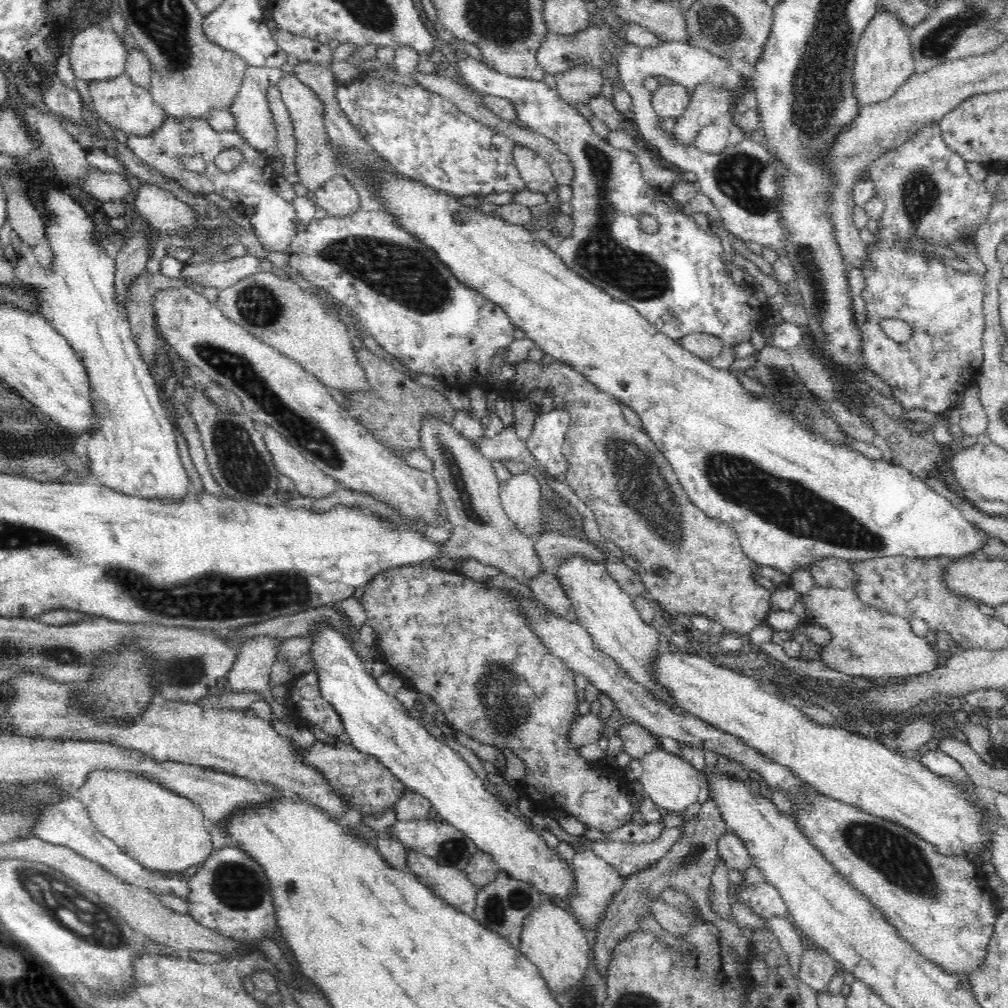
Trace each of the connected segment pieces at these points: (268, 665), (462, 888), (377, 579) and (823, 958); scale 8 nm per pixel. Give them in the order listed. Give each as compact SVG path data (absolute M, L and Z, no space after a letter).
M254 636L244 640L230 672L220 682L223 692L256 692L268 702L274 702L269 687L270 670L277 660L277 648L283 640L269 636Z
M407 847L409 870L416 875L435 896L459 912L474 915L478 889L468 879L466 872L452 866L442 866L438 861Z
M427 564L404 565L394 567L393 569L384 570L378 573L367 585L364 586L364 594L360 598L362 606L365 608L367 616L367 624L372 626L377 634L377 648L381 660L390 666L389 670L392 674L402 674L405 678L405 684L409 685L416 692L423 692L432 697L432 700L438 706L439 711L443 712L454 728L471 736L474 740L492 746L506 746L512 748L514 754L518 756L525 765L526 776L522 779L524 786L522 797L526 797L535 807L537 814L547 816L547 813L565 810L566 814L570 814L584 824L586 829L601 830L608 833L624 824L632 822L632 814L636 811L630 803L629 792L632 783L626 778L625 770L615 769L608 765L607 759L592 762L589 764L580 753L577 746L571 744L568 738L569 730L574 724L578 715L576 708L580 703L578 701L577 688L575 685L575 672L570 670L566 663L552 654L547 646L539 639L534 630L531 630L527 621L527 616L519 608L519 604L505 594L505 591L496 588L487 589L484 585L485 580L476 581L466 577L462 572L446 570L442 568L434 568Z
M816 948L806 951L799 966L799 978L814 990L825 990L836 975L836 960Z

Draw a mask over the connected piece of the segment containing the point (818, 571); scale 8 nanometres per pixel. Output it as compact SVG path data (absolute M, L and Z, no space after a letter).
M820 558L810 566L809 571L818 586L852 589L858 584L856 572L850 569L850 561L841 558Z

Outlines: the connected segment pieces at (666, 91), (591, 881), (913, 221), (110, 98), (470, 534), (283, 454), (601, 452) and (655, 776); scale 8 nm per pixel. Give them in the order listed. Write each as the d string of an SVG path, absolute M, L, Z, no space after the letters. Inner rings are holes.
M678 83L658 86L652 95L652 106L656 114L662 118L672 118L677 121L684 110L688 108L690 102L690 95L688 95L688 88Z
M578 849L574 854L571 867L574 872L576 894L570 897L570 913L582 930L595 930L598 921L603 920L615 897L621 892L628 876L618 874L611 864L600 858L593 850Z
M940 124L922 126L904 144L886 150L870 166L869 179L874 183L876 196L886 206L878 221L878 230L873 232L876 241L865 247L871 262L869 269L862 269L865 287L861 296L865 302L867 319L861 326L861 355L865 366L876 373L892 390L895 399L905 413L918 408L933 414L946 414L958 405L966 388L981 372L983 363L982 336L984 336L985 287L976 274L958 272L952 266L924 255L924 252L904 251L906 240L922 240L932 246L950 246L962 240L966 228L982 228L995 202L988 194L984 183L971 177L967 160L962 158L942 138ZM888 318L906 321L912 327L912 336L906 342L896 342L882 330L880 322Z
M122 74L110 80L95 80L89 82L89 92L93 108L111 128L128 134L149 136L164 124L167 114L164 109L154 102L150 89L138 86L128 74Z
M428 414L422 422L420 430L420 439L422 439L422 451L432 461L434 471L432 475L437 481L437 487L443 502L446 504L447 517L452 524L451 538L442 546L439 556L442 558L475 558L483 566L495 566L503 574L509 574L522 583L530 582L539 572L543 570L540 564L539 556L536 552L536 539L526 537L524 533L516 529L513 522L505 513L500 498L500 484L496 477L496 472L492 467L492 461L485 458L479 446L475 446L473 440L468 440L460 436L452 424L441 420L440 417Z
M267 427L265 433L265 444L267 450L270 451L277 472L292 479L295 489L302 496L311 496L316 499L330 496L332 492L336 492L340 482L332 476L326 475L316 464L307 460L274 428Z
M524 360L524 362L518 362L516 365L516 378L514 378L514 390L515 392L521 392L525 396L529 391L535 388L542 389L545 392L546 389L553 389L553 392L546 392L546 394L552 394L553 397L560 397L566 399L566 410L569 411L570 423L569 430L565 436L565 442L563 443L564 459L568 462L569 470L567 471L566 484L570 485L570 488L574 491L574 494L578 495L578 498L589 506L590 510L594 512L594 516L600 527L600 533L604 539L614 543L620 547L625 554L628 554L632 558L636 558L638 561L638 574L641 580L645 584L648 592L648 600L656 604L660 612L668 612L668 614L680 614L688 613L702 613L702 615L708 617L710 620L714 620L718 624L721 624L728 633L733 633L737 636L748 636L749 632L758 626L761 622L766 620L767 614L770 609L773 609L775 605L772 603L772 592L764 592L764 587L759 585L756 581L756 563L750 560L741 548L739 542L739 535L732 529L732 526L725 522L720 522L715 518L708 518L708 515L700 510L687 495L687 492L683 489L683 486L676 477L670 462L664 457L656 444L650 439L650 436L644 429L635 428L632 424L626 422L626 418L621 410L621 404L617 399L605 394L604 391L598 389L595 384L592 384L587 377L580 374L576 369L572 368L564 361L552 361L548 365L543 365L532 360Z
M659 747L648 752L642 758L641 764L643 773L638 781L642 783L644 792L658 808L680 812L697 802L700 782L704 777L690 762Z

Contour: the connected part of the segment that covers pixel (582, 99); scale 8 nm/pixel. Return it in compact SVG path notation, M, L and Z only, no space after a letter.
M577 67L555 76L559 98L569 105L588 105L592 96L602 92L604 76L594 69Z

